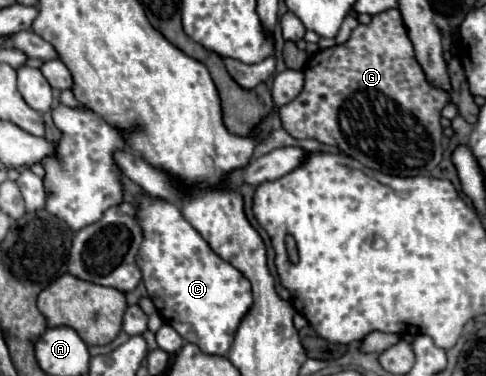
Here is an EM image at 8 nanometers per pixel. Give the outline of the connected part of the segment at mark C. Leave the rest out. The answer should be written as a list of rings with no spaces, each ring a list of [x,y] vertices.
[[[138,196],[136,218],[144,236],[136,262],[160,316],[184,342],[194,342],[206,354],[226,356],[238,322],[252,306],[250,282],[210,250],[204,238],[182,218],[178,204],[154,196]]]

